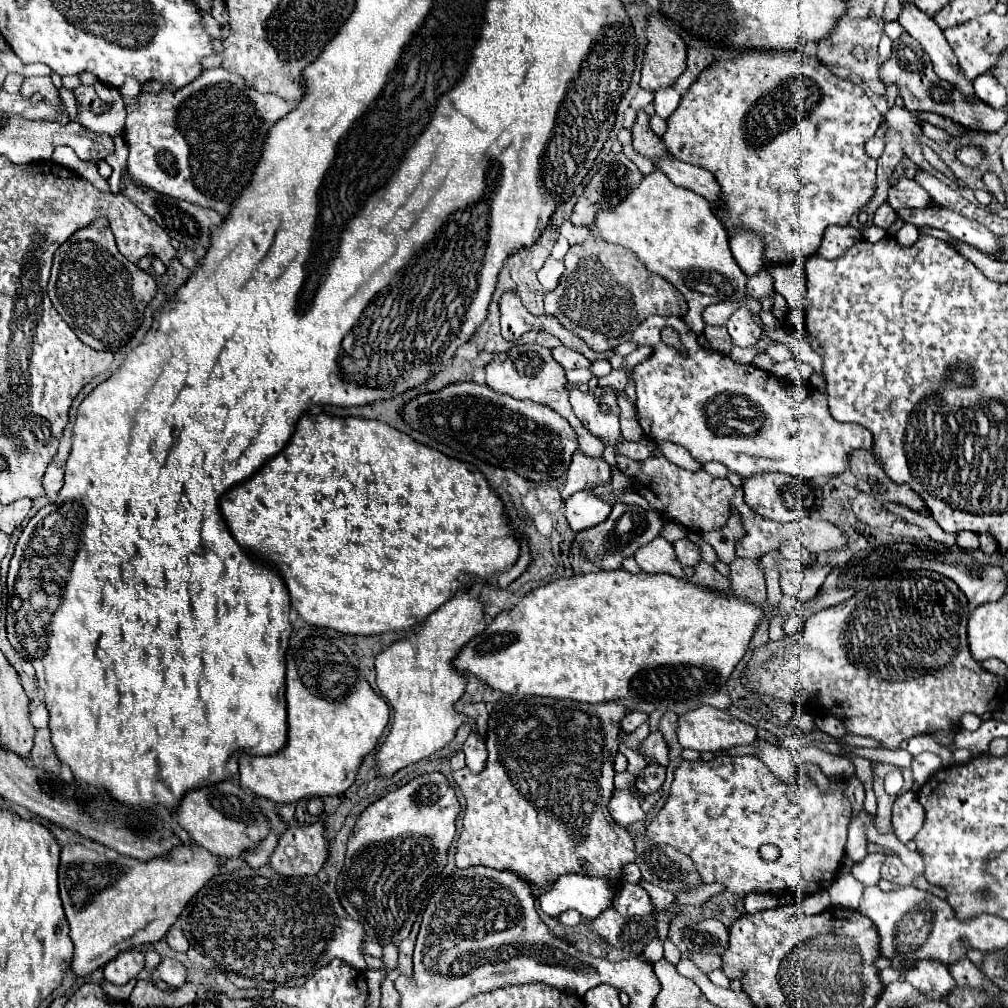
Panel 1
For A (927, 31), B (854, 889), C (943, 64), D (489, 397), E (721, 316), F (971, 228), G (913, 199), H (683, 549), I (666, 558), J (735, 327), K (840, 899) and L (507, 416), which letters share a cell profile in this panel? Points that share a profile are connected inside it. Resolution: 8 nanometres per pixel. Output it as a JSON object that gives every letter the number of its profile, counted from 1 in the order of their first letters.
{"A":1,"B":2,"C":1,"D":3,"E":4,"F":5,"G":6,"H":7,"I":8,"J":9,"K":2,"L":3}

